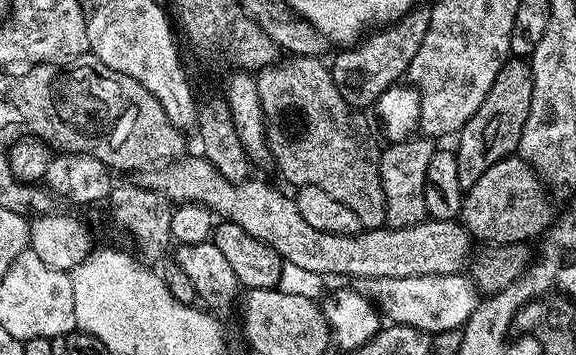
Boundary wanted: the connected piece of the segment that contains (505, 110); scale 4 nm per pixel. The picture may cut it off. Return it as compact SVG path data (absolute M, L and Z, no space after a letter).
M511 58L500 74L496 74L496 82L492 82L488 98L480 102L480 110L476 110L476 114L472 114L461 132L457 133L456 155L463 190L471 188L488 166L517 153L524 122L528 122L528 106L532 106L532 70L525 59Z

